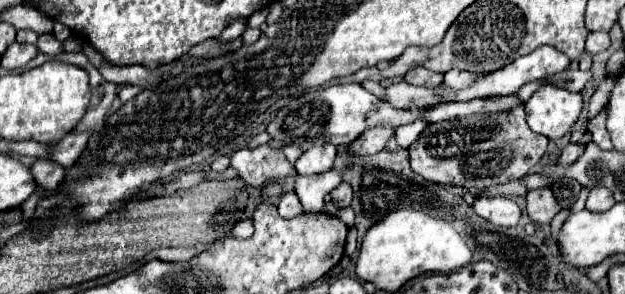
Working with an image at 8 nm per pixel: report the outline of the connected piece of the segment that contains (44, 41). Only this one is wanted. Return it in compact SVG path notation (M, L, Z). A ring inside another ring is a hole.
M40 36L38 38L38 50L44 52L44 54L50 54L50 56L56 56L56 54L64 52L62 42L56 40L54 36Z

